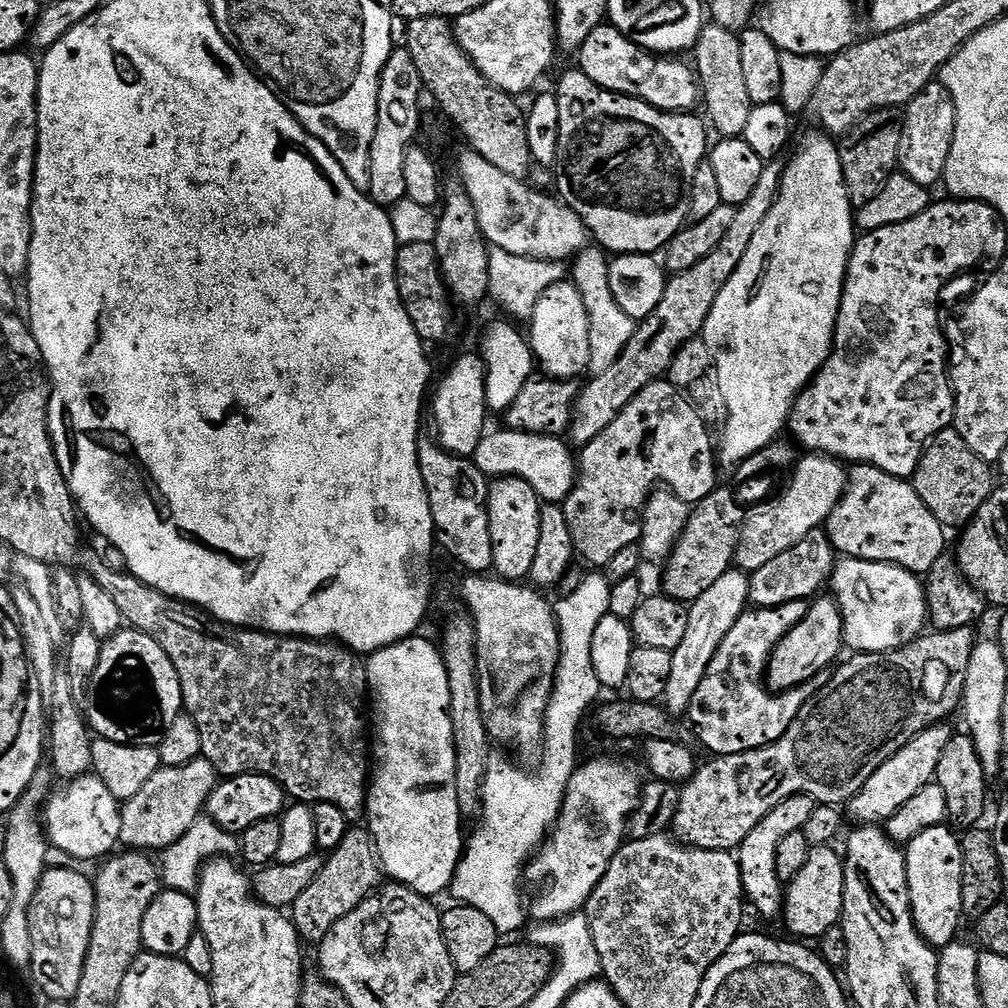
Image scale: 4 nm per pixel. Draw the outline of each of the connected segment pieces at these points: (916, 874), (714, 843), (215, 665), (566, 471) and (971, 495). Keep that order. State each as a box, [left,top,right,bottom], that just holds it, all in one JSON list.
[[906,826,964,950],[670,627,978,852],[111,579,370,822],[474,431,578,504],[910,430,994,529]]

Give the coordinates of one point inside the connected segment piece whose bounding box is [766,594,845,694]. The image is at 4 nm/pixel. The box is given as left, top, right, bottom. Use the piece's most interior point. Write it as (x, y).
(806, 649)

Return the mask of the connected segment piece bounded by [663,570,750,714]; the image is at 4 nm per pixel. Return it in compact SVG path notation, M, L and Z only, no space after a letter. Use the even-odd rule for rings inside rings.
M729 570L706 590L697 600L691 601L688 608L688 629L686 638L682 638L682 646L672 653L670 666L670 682L666 682L663 703L672 714L687 713L690 702L694 698L694 690L698 690L698 682L706 674L706 666L714 658L718 646L722 646L722 638L730 634L730 626L738 622L738 618L749 607L748 576L739 570Z

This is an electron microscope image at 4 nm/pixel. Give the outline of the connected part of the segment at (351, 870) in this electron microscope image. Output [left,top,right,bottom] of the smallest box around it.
[290,827,381,941]

